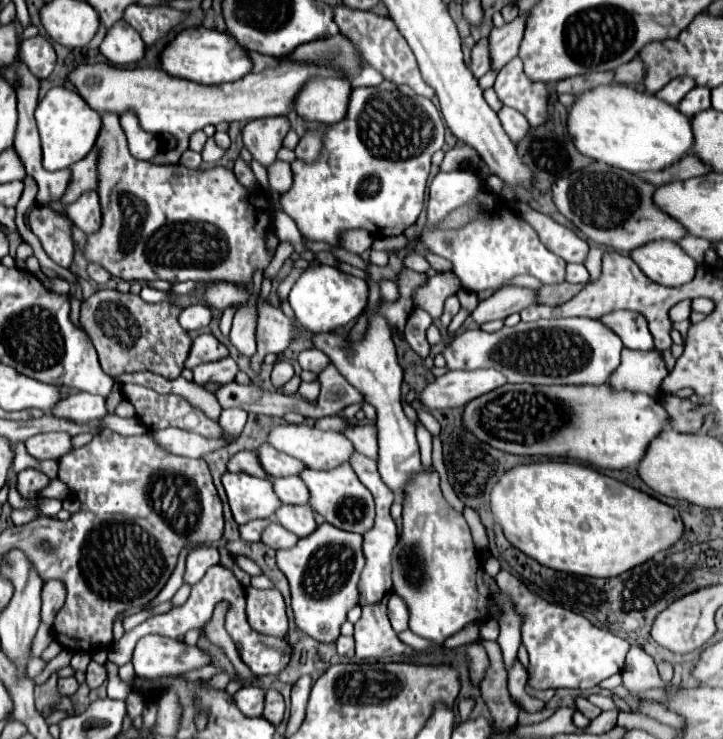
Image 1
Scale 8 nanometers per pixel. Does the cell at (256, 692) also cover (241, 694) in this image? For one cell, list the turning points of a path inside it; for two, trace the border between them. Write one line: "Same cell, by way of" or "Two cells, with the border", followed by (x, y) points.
Same cell, by way of (248, 694)

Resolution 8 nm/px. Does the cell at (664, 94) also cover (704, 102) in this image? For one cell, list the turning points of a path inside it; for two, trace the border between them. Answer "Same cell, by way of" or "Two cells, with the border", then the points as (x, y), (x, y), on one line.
Two cells, with the border (677, 107), (680, 104), (680, 101), (683, 101), (684, 97), (696, 86)

